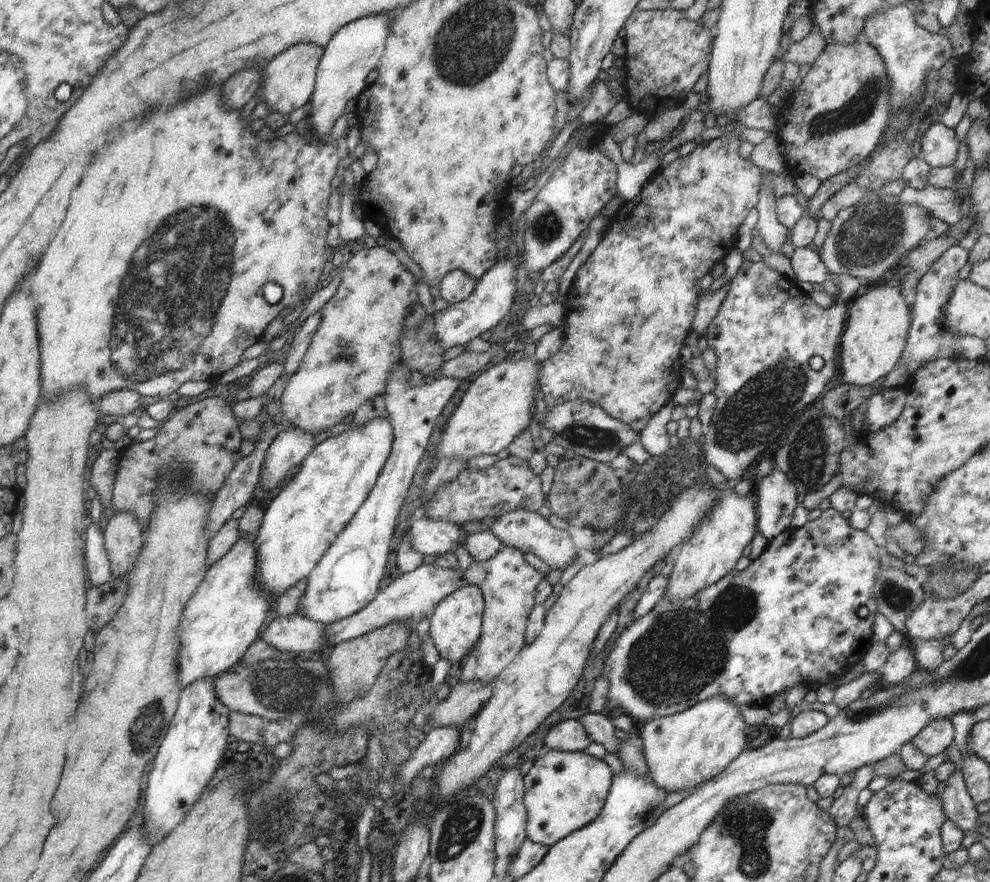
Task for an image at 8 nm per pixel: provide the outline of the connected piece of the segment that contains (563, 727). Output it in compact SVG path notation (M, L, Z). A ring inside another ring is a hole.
M570 719L551 728L545 738L545 750L554 749L569 753L582 752L592 742L593 740L584 730L582 723L578 719Z

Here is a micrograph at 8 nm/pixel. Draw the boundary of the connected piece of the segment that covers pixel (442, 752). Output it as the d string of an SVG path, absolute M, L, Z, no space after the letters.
M454 725L434 727L412 751L409 761L399 769L401 785L408 789L414 776L424 766L440 766L460 748L459 744L460 732Z

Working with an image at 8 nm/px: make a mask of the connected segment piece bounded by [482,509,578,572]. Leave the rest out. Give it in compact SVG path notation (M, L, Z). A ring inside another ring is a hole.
M516 509L514 512L503 514L501 517L487 518L482 521L487 526L487 530L490 531L496 538L499 538L504 545L508 545L525 553L532 553L536 555L540 560L543 560L550 568L550 571L564 571L574 560L577 558L577 552L574 543L571 541L571 536L568 531L564 529L560 530L548 523L538 513L528 512L526 509Z

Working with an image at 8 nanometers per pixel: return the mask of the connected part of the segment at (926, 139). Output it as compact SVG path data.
M939 122L930 125L924 134L920 134L921 158L931 167L953 166L959 151L959 140L954 129Z

